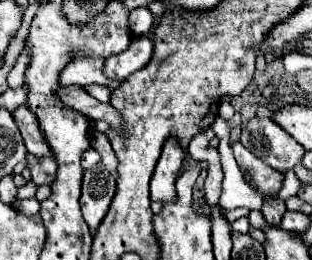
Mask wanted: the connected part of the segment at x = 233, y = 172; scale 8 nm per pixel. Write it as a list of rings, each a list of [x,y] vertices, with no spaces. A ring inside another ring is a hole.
[[[217,118],[213,124],[211,124],[215,136],[221,140],[219,144],[219,152],[221,152],[221,164],[223,164],[223,192],[221,192],[221,208],[223,212],[229,212],[229,210],[235,210],[239,206],[243,208],[249,208],[249,210],[259,210],[261,204],[263,204],[263,198],[259,192],[255,192],[245,180],[243,180],[243,174],[233,158],[233,150],[231,150],[231,144],[229,144],[229,132],[231,132],[231,126],[227,120],[223,118]]]

